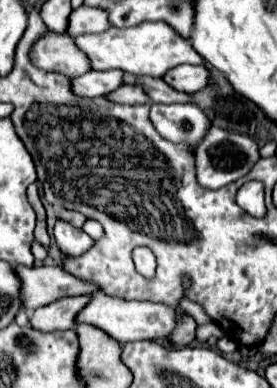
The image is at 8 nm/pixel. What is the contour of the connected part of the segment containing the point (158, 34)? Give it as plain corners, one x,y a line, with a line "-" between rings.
143,22
133,28
111,28
103,34
81,34
75,38
75,44
87,52
93,70
119,68
133,76
163,78
179,64
203,64
203,58
195,52
195,48
191,48
191,42
183,40
183,36
163,22

